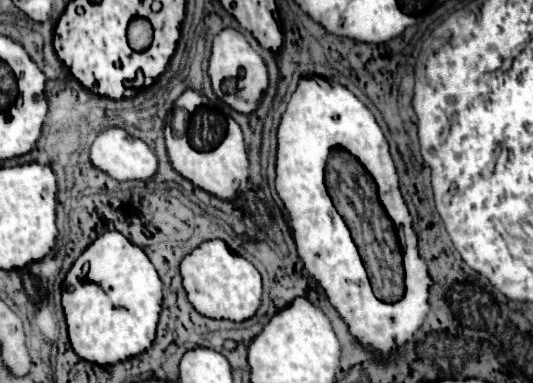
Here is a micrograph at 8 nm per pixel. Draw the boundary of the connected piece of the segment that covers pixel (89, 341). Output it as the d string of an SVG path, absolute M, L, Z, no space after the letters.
M107 230L92 242L66 274L66 286L62 290L62 306L64 306L64 314L66 314L70 344L82 360L98 364L98 366L118 364L122 360L134 358L134 356L142 354L144 350L148 350L154 340L154 334L156 334L156 324L158 324L160 304L162 304L160 278L156 274L152 262L142 252L142 248L134 246L124 236L120 238L120 234L118 236L116 234L118 234L116 230Z

